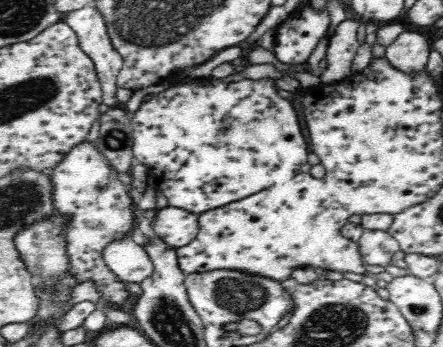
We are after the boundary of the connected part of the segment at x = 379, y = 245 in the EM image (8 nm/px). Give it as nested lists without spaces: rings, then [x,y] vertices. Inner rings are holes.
[[[365,230],[358,245],[366,265],[388,266],[394,253],[401,250],[397,239],[380,230]]]

